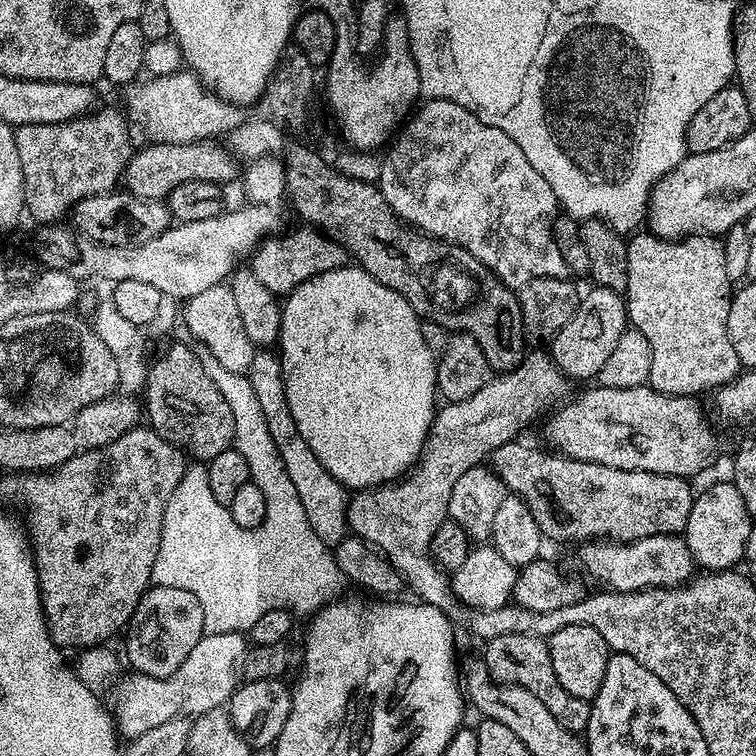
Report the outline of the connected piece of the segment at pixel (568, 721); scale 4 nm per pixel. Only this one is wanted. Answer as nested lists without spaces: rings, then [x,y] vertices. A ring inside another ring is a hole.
[[[502,634],[487,641],[485,648],[488,649],[482,652],[482,659],[493,679],[501,684],[517,684],[533,691],[566,730],[577,734],[587,733],[592,705],[562,690],[562,682],[558,682],[558,674],[554,674],[554,666],[550,662],[547,639],[526,634]]]

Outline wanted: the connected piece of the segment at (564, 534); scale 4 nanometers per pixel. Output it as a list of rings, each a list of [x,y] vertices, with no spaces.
[[[520,443],[503,444],[494,449],[490,457],[490,467],[511,495],[521,496],[526,506],[530,506],[530,514],[534,514],[534,522],[538,522],[541,537],[548,539],[549,536],[552,540],[576,540],[575,542],[615,540],[629,544],[638,538],[683,533],[686,518],[690,518],[694,499],[694,491],[692,492],[691,486],[688,485],[691,483],[685,477],[614,470],[614,466],[572,460],[569,456],[553,454],[543,447],[531,448],[528,444]]]

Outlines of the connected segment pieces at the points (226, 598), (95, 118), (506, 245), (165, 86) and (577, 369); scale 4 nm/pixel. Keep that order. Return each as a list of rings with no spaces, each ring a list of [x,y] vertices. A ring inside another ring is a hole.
[[[197,347],[195,353],[202,362],[202,370],[206,370],[206,375],[210,377],[210,382],[214,382],[214,386],[222,390],[222,398],[230,402],[230,410],[234,414],[232,443],[236,452],[246,458],[251,483],[256,484],[258,490],[262,490],[262,498],[266,498],[266,518],[257,528],[237,531],[236,540],[220,540],[221,509],[216,506],[200,508],[200,492],[202,496],[202,490],[207,490],[210,486],[207,467],[200,462],[193,463],[193,468],[192,465],[185,467],[182,482],[176,487],[174,494],[170,494],[170,502],[166,502],[158,558],[154,558],[152,584],[181,588],[198,598],[200,622],[207,634],[251,633],[254,622],[258,622],[262,614],[275,608],[287,608],[293,614],[315,614],[325,605],[345,595],[346,577],[338,570],[333,549],[324,544],[322,538],[314,534],[314,527],[310,526],[306,509],[286,474],[278,448],[270,436],[266,417],[262,414],[262,407],[254,394],[249,377],[243,372],[226,370],[226,366],[222,366],[222,362],[218,362],[218,358],[214,358],[205,348]]]
[[[102,108],[66,122],[27,124],[15,129],[24,179],[24,206],[37,225],[63,221],[63,216],[65,219],[80,200],[113,191],[121,183],[124,167],[134,151],[133,129],[121,109],[120,113],[116,108]]]
[[[428,98],[411,113],[410,119],[399,129],[398,135],[391,141],[390,147],[384,154],[384,161],[380,164],[378,187],[380,193],[386,198],[389,210],[397,218],[403,220],[407,227],[414,228],[426,236],[433,236],[435,240],[444,240],[447,244],[457,244],[462,250],[474,254],[474,258],[478,258],[478,262],[486,265],[507,288],[513,290],[526,286],[526,282],[530,282],[534,278],[565,278],[569,275],[566,258],[562,258],[562,253],[558,251],[558,246],[552,237],[552,223],[556,221],[558,215],[554,190],[550,190],[546,178],[542,178],[542,174],[538,174],[538,170],[534,170],[534,166],[530,166],[530,162],[526,162],[526,154],[522,154],[522,150],[518,150],[518,142],[514,142],[514,138],[502,134],[502,130],[498,130],[494,126],[486,126],[486,122],[482,122],[470,110],[458,106],[458,102]]]
[[[191,70],[141,79],[133,83],[127,92],[126,112],[131,123],[137,129],[144,128],[147,139],[157,144],[189,144],[195,140],[220,138],[235,130],[250,116],[247,107],[223,100],[205,88],[204,83]]]
[[[595,286],[589,289],[588,293],[585,291],[581,295],[574,318],[570,318],[570,322],[566,322],[566,326],[562,326],[562,330],[558,330],[558,334],[550,342],[553,362],[572,382],[588,380],[591,376],[592,379],[599,377],[606,357],[614,350],[618,338],[622,338],[624,329],[629,327],[628,309],[621,293]]]

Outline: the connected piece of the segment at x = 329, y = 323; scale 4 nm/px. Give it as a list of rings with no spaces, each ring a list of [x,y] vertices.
[[[345,266],[338,270],[330,270],[326,274],[318,274],[293,292],[288,293],[282,304],[280,337],[278,341],[278,357],[281,372],[284,375],[286,400],[289,402],[290,414],[293,415],[298,433],[303,441],[310,446],[318,462],[332,477],[348,490],[363,490],[377,488],[379,484],[391,484],[405,475],[419,461],[424,444],[428,441],[428,431],[432,425],[432,418],[438,411],[438,393],[436,391],[436,361],[437,357],[428,349],[422,338],[420,329],[422,320],[402,298],[402,294],[395,292],[390,286],[378,282],[368,272],[359,266]]]

